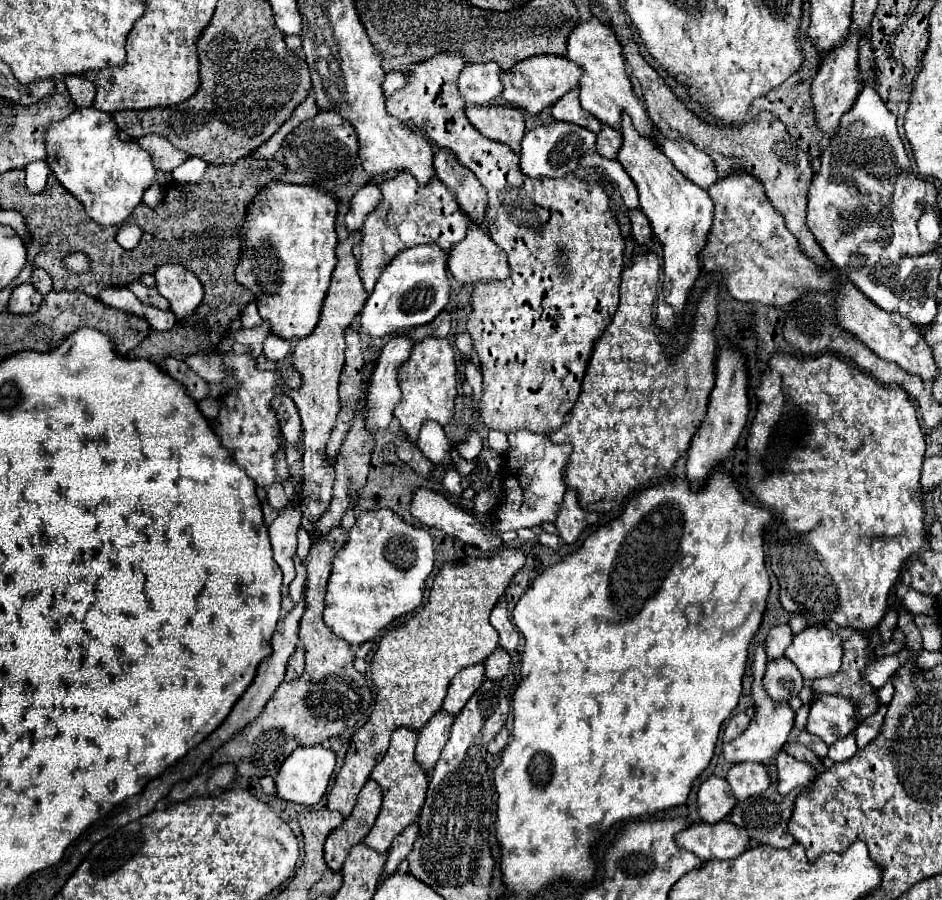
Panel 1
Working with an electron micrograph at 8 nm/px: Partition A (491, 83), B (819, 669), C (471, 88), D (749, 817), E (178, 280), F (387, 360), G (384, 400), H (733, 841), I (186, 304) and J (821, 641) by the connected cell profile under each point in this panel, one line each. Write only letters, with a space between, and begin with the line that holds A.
A C
B J
D
E I
F G
H

